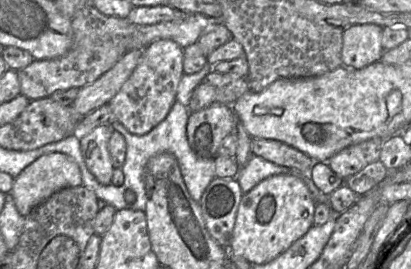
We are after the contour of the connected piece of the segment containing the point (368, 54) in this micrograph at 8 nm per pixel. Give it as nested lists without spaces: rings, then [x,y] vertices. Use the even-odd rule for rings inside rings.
[[[375,24],[353,25],[343,31],[343,45],[341,58],[343,65],[354,69],[362,69],[370,64],[380,61],[384,52],[382,41],[383,28]]]

